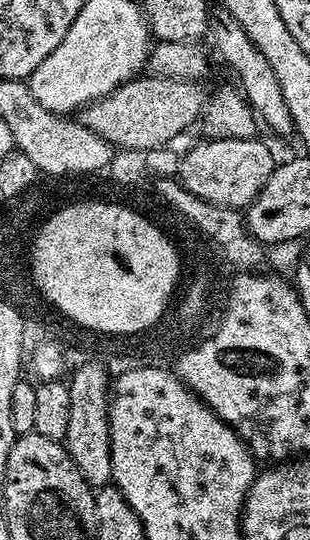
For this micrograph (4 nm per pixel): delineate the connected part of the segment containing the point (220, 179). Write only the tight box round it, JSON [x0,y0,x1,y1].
[180,138,275,210]

